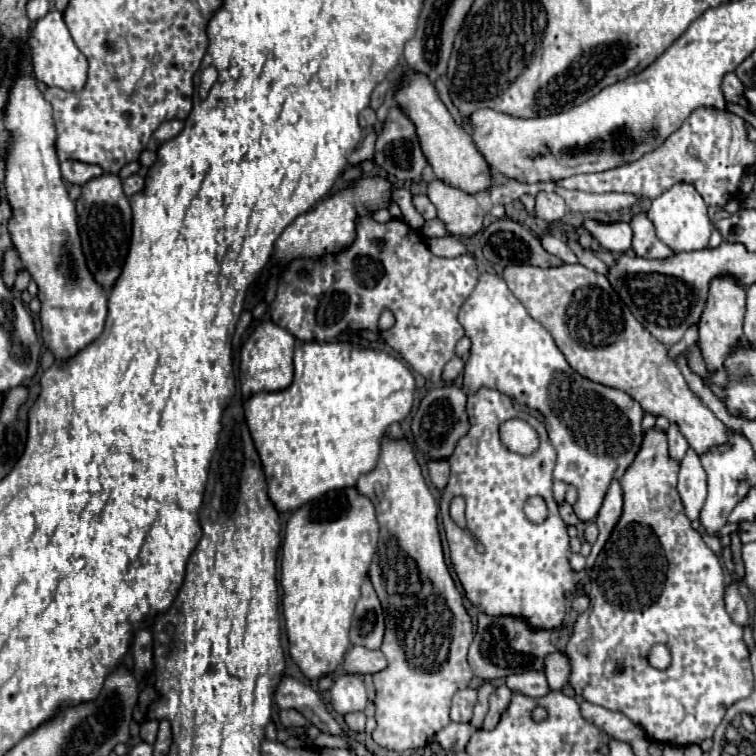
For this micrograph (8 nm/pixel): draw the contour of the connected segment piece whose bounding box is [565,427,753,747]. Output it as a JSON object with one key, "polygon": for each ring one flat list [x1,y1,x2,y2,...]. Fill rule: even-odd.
{"polygon":[[653,427,651,431,645,433,641,451,637,453,633,465,627,469,627,473,621,479,621,487,623,487,623,493,625,493,623,517,619,519,615,531,611,533,603,553,597,557,597,563,595,563,595,567,591,571,591,591,589,591,591,607,577,617,573,635,571,635,565,651,567,651,569,659,571,659,571,669,573,669,573,673,571,673,571,687,575,689,579,699,585,699,585,701,601,705,601,707,605,707,609,711,619,711,619,713,627,715,633,723,637,723,647,733,647,737,651,741,685,747,685,745,699,745,701,741,713,737,715,727,721,723,725,711,735,701,745,699,751,693,751,689,753,689,753,673,751,673,751,665,749,665,749,651,747,651,747,647,743,643,743,629,737,623,733,623,731,617,725,611,725,601,723,601,723,595,725,595,723,569,719,565,717,555,703,543,699,531,691,529,691,521,687,519,687,515,683,511,683,505,681,505,681,499,679,499,679,493,675,489,675,485,677,485,677,471,679,471,679,463,675,459,671,459,669,451,667,451,667,435,663,431,659,431,657,427],[655,643,669,645,669,649,673,653,673,663,665,671,653,669,649,665,649,661,647,661,649,649],[617,667,623,667,623,671,619,675,615,673]]}

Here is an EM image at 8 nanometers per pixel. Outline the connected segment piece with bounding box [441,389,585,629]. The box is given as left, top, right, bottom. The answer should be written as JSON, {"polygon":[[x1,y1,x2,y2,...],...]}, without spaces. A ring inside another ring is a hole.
{"polygon":[[479,389,475,395,467,397,467,413,469,413,471,429,469,429,469,433,467,433,463,439,459,439,459,443,457,443,457,447,455,447,455,453,453,453,451,459,449,459,449,465,451,465,451,479,449,479,449,485,447,485,447,489,443,491,443,497,441,497,441,517,443,517,445,535,447,535,447,543,449,543,449,549,451,549,451,563,453,563,453,567,455,567,455,573,457,573,457,577,459,577,463,589,465,589,467,599,469,599,475,607,479,607,481,611,485,611,487,615,517,615,517,617,527,619,529,625,533,625,533,627,537,627,537,629,555,629,555,627,561,625,563,615,565,615,565,593,571,591,571,589,575,589,577,583,585,577,585,571,579,571,579,573,577,573,577,571,573,571,573,569,569,567,571,551,569,551,567,525,565,525,563,519,559,517,559,509,557,509,557,503,555,503,553,493,551,493,551,485,553,485,551,475,553,475,553,467,555,467,555,449,553,449,553,445,551,445,551,441,549,441,549,437,547,437,545,425,543,425,541,421,537,421,535,417,525,415,523,411,517,411,517,409,513,407,513,401,511,401,509,395,503,395,503,393,499,393,499,391,491,391,491,389],[509,419,523,419,523,421,527,421,527,423,531,423,531,425,543,425,543,443,539,445,539,449,537,449,533,455,519,455,519,453,513,453,513,451,509,451,509,449,501,443,501,439,499,439,499,425,505,423,505,421,509,421],[457,495,463,497,463,499,465,499,465,505,467,505,467,507,465,507,465,527,459,527,459,525,449,517,449,503,451,503,451,499,457,497],[533,495,543,497,543,499,547,501,547,507,549,507,549,517,547,517,543,523,539,523,539,525,531,523,531,521,525,517,525,513,523,513,523,503,525,503,529,497,533,497]]}

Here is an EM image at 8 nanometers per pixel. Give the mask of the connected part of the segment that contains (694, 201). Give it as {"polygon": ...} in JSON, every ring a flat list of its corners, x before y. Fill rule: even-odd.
{"polygon":[[677,183,659,197,655,197,651,209,647,211,647,219,651,219,651,223,655,225,655,233,659,235,659,239,677,253,705,249,713,231,707,215,707,205,703,203,703,197,697,193,697,189,691,187,691,183]]}

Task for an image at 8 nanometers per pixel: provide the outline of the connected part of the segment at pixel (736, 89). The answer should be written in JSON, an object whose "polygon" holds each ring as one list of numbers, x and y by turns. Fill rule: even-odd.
{"polygon":[[727,73,725,79,723,79,723,95,725,95,725,99,727,99,729,103,741,105,743,109,749,109,747,99,743,99,743,91,745,91,745,87,743,87,743,83,737,79,737,75,735,75,735,73]]}

